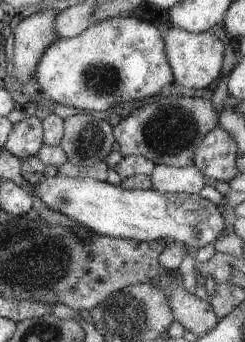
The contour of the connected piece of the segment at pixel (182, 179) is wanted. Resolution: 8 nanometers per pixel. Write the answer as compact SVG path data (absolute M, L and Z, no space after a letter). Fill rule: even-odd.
M157 164L150 177L152 188L163 193L198 195L206 186L206 176L196 165L173 167Z

